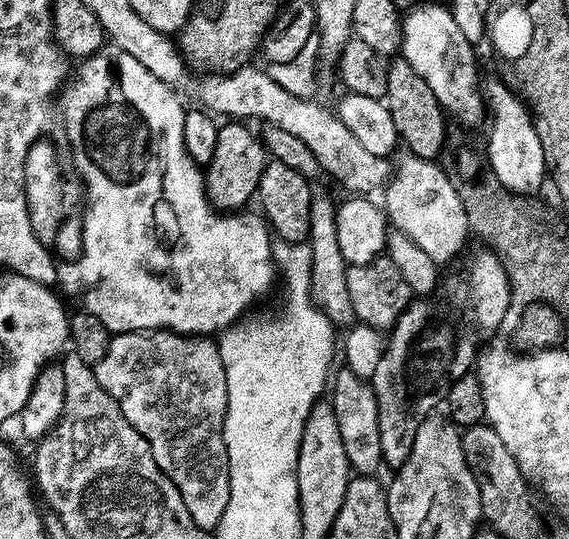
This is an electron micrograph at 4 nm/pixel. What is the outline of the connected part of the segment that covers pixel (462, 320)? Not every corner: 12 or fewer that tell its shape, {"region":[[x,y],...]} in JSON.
{"region":[[479,248],[446,302],[394,322],[368,379],[387,467],[412,456],[512,303],[502,259]]}

